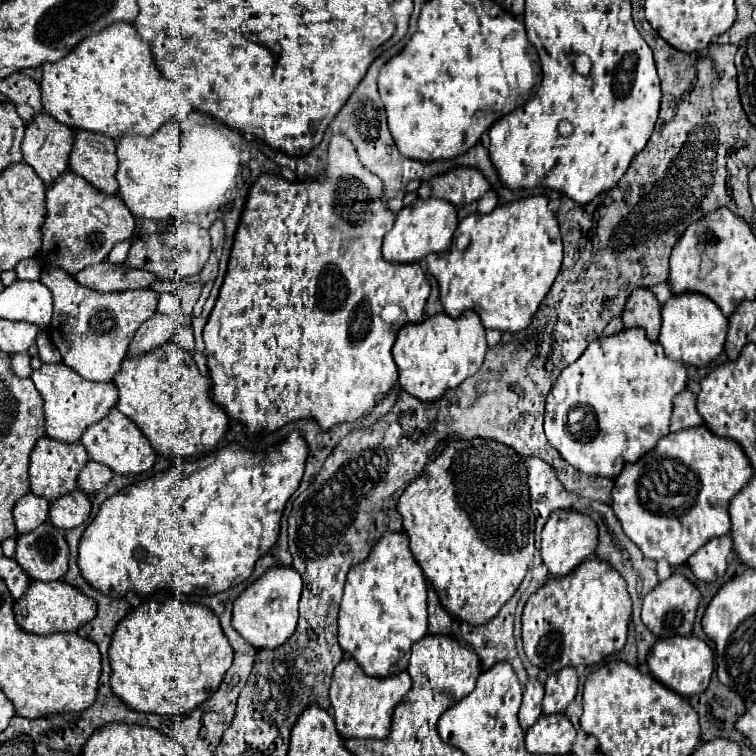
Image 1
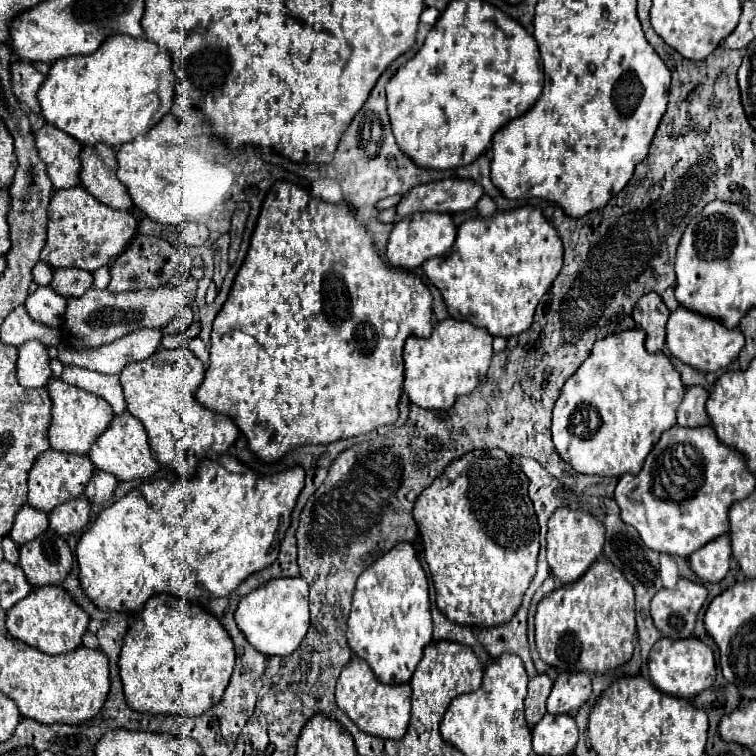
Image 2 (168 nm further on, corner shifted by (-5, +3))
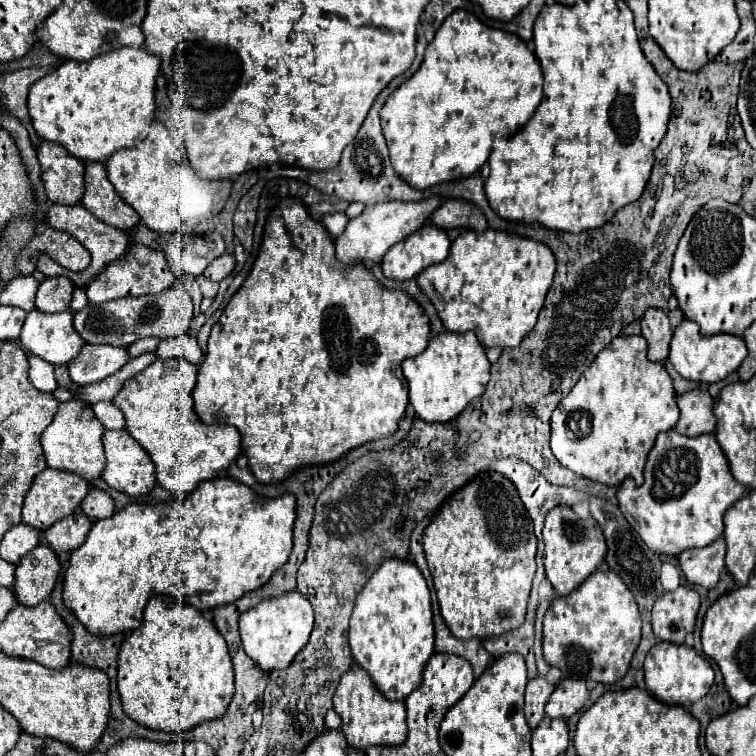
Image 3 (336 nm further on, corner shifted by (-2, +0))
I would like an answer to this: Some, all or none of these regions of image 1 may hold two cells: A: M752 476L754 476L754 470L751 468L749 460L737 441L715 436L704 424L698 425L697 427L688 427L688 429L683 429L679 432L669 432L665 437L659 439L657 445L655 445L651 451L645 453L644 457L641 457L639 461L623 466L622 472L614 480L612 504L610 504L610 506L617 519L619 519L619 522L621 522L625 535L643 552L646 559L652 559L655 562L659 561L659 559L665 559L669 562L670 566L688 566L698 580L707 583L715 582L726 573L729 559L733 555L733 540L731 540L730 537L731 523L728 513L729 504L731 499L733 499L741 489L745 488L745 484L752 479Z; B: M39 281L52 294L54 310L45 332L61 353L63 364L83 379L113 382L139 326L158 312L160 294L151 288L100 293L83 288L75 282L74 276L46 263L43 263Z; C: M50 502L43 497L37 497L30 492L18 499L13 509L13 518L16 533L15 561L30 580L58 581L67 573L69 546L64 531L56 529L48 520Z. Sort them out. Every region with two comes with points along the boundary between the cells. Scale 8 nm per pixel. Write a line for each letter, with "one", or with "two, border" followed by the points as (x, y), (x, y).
A: two, border (729, 534), (713, 536), (685, 562), (685, 565)
B: one
C: two, border (48, 520), (44, 520), (30, 532), (18, 535)

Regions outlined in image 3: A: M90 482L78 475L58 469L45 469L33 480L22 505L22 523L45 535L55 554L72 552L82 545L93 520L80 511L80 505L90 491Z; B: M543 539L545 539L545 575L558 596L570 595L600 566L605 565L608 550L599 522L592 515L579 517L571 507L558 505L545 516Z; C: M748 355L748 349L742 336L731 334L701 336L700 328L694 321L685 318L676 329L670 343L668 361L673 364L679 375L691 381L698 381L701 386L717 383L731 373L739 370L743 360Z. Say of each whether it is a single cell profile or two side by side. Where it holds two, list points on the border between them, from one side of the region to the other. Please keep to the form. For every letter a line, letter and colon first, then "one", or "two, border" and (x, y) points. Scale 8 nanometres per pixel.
A: two, border (79, 510), (77, 509), (57, 520), (43, 533)
B: one
C: one

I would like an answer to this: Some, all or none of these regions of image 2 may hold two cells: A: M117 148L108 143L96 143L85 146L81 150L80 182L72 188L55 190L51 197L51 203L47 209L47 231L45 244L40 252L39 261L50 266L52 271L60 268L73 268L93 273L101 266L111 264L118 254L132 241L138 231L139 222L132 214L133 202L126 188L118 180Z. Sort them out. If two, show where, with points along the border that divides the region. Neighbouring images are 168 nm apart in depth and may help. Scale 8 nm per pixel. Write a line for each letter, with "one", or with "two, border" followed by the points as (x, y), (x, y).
A: two, border (81, 182), (81, 185), (93, 197), (96, 197), (103, 203), (131, 211)

